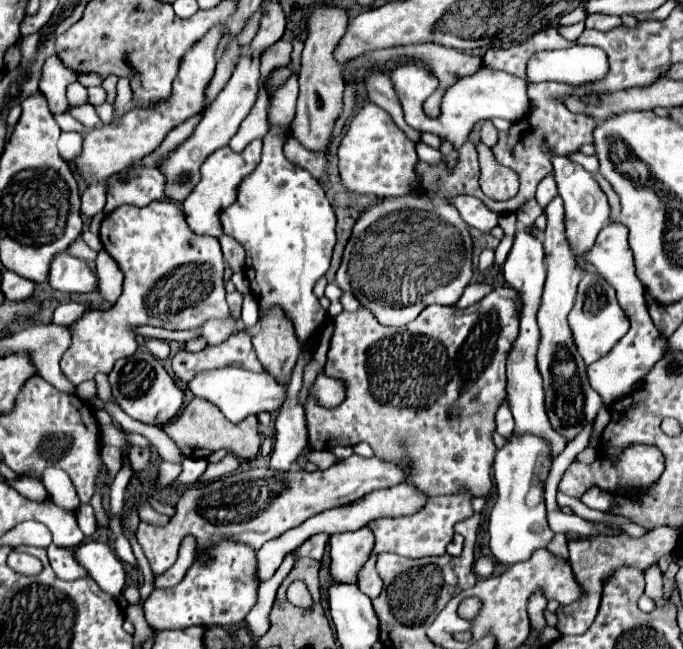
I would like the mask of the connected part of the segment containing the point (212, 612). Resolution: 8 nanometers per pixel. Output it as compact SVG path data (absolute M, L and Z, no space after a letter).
M220 541L208 549L206 561L194 559L184 579L170 589L154 589L144 601L146 621L156 629L184 629L190 625L202 627L232 627L244 621L258 597L260 581L256 577L258 559L250 545L238 541Z

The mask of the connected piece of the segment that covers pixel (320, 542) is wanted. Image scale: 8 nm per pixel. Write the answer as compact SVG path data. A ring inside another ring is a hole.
M320 533L320 535L314 535L308 539L308 543L304 543L302 547L296 549L296 555L308 555L316 561L322 561L322 553L324 553L326 547L326 535Z

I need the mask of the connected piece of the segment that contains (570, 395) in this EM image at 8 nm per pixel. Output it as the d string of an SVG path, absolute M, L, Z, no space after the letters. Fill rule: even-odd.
M554 197L546 207L546 219L548 227L544 231L544 251L546 251L546 265L548 265L548 277L544 285L542 303L538 309L538 327L540 327L540 343L536 353L538 371L544 379L544 393L546 393L546 415L552 423L552 427L564 435L566 443L570 443L588 423L594 421L598 415L598 409L604 405L602 397L592 391L588 377L586 377L586 365L580 359L580 353L576 351L576 345L572 343L572 333L568 327L568 313L574 307L576 287L582 279L580 265L576 263L576 257L570 249L570 243L566 239L564 229L564 203L560 197Z

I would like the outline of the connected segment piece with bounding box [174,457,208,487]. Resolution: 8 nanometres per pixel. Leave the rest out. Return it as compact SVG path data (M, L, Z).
M186 457L182 461L182 473L176 477L174 485L178 487L178 485L192 485L192 483L196 483L196 479L204 473L206 465L208 465L206 459L188 459Z

